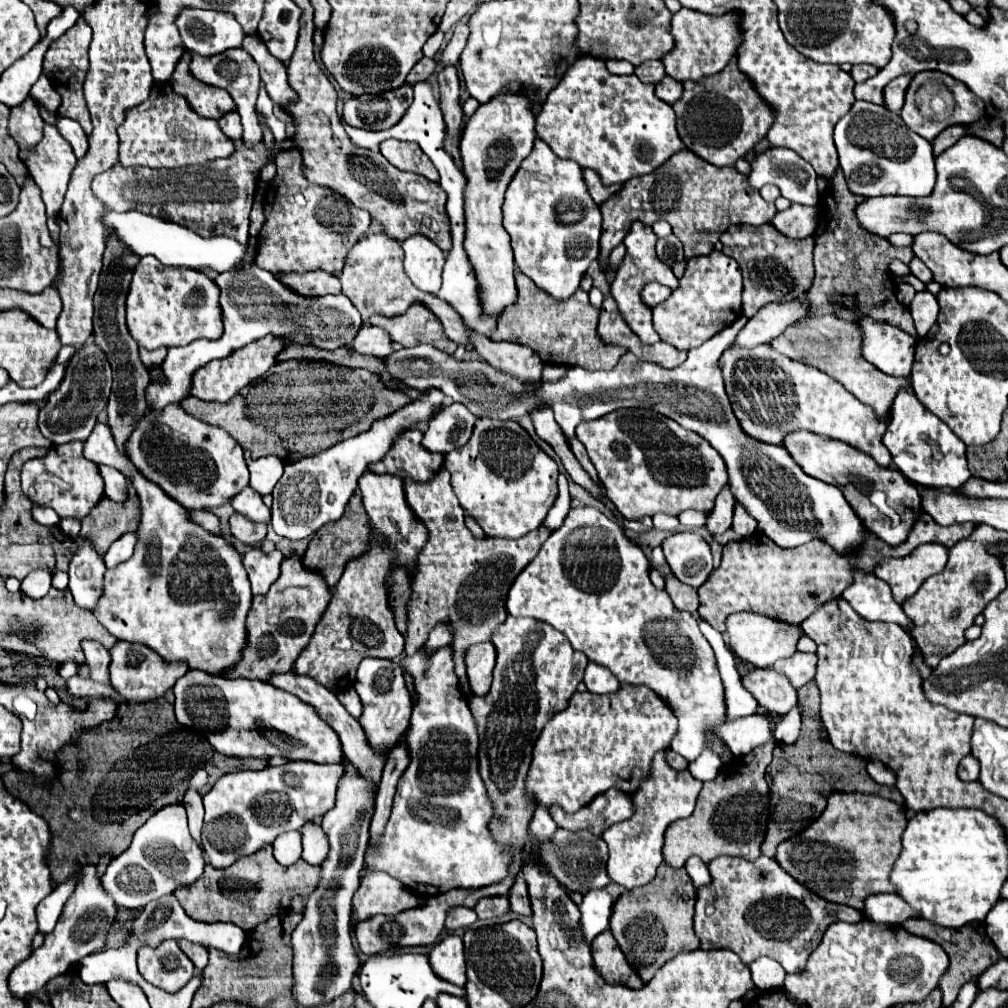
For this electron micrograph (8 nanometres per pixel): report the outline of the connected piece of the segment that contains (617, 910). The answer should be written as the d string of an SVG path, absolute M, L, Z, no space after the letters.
M664 863L658 867L654 881L644 887L624 891L614 903L614 913L610 917L610 929L626 955L628 963L644 983L648 983L656 969L670 961L678 953L694 951L700 947L700 939L692 929L696 903L696 889L686 877L686 869L670 869Z

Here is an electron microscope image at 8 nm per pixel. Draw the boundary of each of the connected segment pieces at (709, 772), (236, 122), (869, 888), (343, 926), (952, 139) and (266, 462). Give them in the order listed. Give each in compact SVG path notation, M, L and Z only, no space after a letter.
M704 751L696 761L692 761L688 765L688 771L694 777L716 777L716 771L720 769L720 761L718 757L714 757L714 753Z
M230 111L226 115L222 115L219 119L219 125L223 133L233 141L242 137L242 125L240 115L236 111Z
M832 793L822 815L802 833L782 841L774 859L812 893L862 911L868 895L894 893L888 875L900 855L904 827L904 807L894 801L864 793Z
M346 759L344 765L346 777L338 787L338 803L322 817L322 829L328 837L330 853L320 865L320 883L308 895L304 917L292 931L292 997L304 1007L330 1003L340 995L350 993L352 977L360 967L360 959L350 937L350 899L358 889L360 871L364 867L364 855L368 849L368 827L374 813L374 789L370 789L370 785L356 775L354 767Z
M954 125L954 127L950 127L950 129L944 129L944 131L932 141L934 155L940 155L946 147L952 147L962 135L964 135L964 127L960 127L960 125Z
M262 457L262 459L248 459L250 469L250 487L260 495L270 495L278 479L282 477L284 463L278 457Z

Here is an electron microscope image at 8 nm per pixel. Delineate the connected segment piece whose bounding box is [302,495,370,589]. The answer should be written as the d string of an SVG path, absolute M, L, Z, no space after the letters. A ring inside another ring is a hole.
M352 495L350 501L348 501L348 505L346 505L346 513L340 517L340 521L322 525L318 529L318 533L312 537L308 549L306 549L306 553L302 557L304 565L308 569L314 569L314 571L322 573L324 579L328 581L330 589L334 589L334 585L342 577L346 561L350 561L354 557L360 557L366 551L366 539L368 539L368 535L370 535L370 527L368 527L366 511L362 507L362 499L360 499L360 495Z

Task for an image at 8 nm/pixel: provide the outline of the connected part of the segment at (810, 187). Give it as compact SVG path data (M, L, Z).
M768 149L760 157L756 157L756 161L752 163L752 173L748 175L748 185L752 189L760 189L766 183L774 183L780 187L782 195L788 201L800 203L800 205L816 205L820 201L820 195L816 191L816 177L818 175L812 169L812 165L806 163L794 151L790 151L790 149Z

